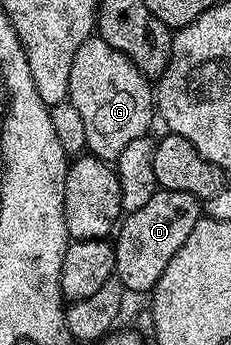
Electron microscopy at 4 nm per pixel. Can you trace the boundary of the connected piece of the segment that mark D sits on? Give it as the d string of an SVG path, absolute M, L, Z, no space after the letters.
M158 188L155 195L151 195L144 207L139 211L125 213L119 228L116 230L115 244L115 277L121 286L130 294L152 294L159 283L159 275L167 271L167 263L175 259L175 251L183 247L187 235L195 231L195 223L203 216L203 205L198 198L183 191L171 191Z

